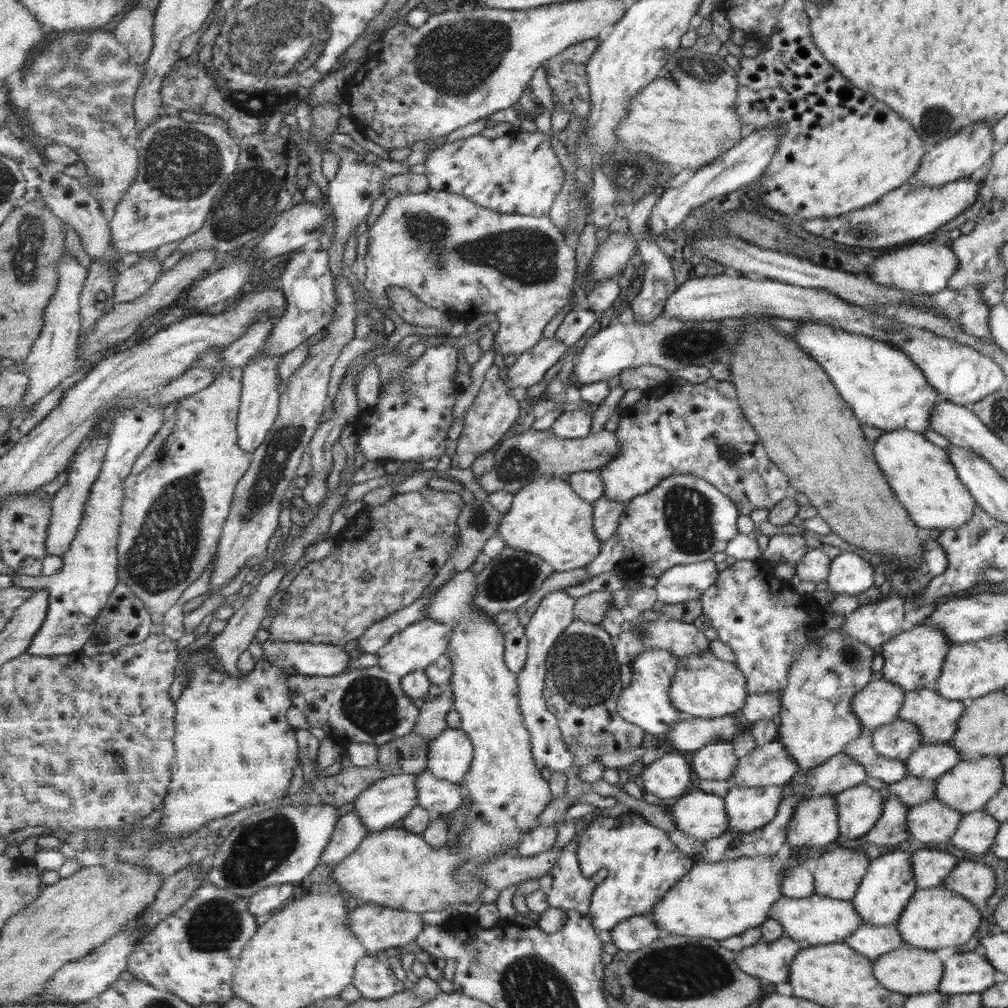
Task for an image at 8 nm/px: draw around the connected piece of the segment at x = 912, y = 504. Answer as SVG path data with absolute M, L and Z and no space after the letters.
M905 429L883 431L871 450L889 489L916 528L957 529L974 516L976 502L959 481L947 451L933 445L922 434Z

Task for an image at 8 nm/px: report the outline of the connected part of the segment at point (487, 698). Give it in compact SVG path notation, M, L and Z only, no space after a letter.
M465 570L449 578L449 582L445 582L429 598L426 618L431 622L454 626L454 634L451 636L451 644L447 650L447 655L451 657L451 664L454 668L450 688L455 693L454 708L461 713L461 728L467 732L475 747L470 772L464 778L464 787L471 798L471 805L467 811L463 837L459 839L448 837L447 845L441 849L435 849L429 844L429 841L425 840L422 833L415 833L405 827L387 827L370 833L359 844L359 848L338 863L333 870L333 879L339 881L343 887L343 893L360 900L360 904L375 903L391 907L391 909L422 913L479 902L479 895L483 888L487 888L487 883L481 879L475 879L469 883L457 881L455 874L459 866L469 860L477 864L487 864L503 854L516 853L519 840L539 826L539 816L553 800L548 775L536 764L535 755L533 755L531 733L525 725L521 699L519 699L517 674L511 672L506 663L505 634L498 628L495 621L491 621L486 615L481 615L479 610L473 606L473 595L477 593L477 575L471 570Z

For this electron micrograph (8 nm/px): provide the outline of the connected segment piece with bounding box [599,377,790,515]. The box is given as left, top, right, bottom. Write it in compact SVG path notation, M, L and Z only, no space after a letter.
M713 377L701 383L687 382L683 385L669 380L646 389L637 402L620 412L621 420L615 435L619 435L621 450L611 464L599 470L606 484L605 498L629 502L659 487L662 481L675 474L691 474L711 483L721 494L735 502L743 515L773 508L789 494L789 484L783 471L765 454L760 438L738 404L737 393L730 381L719 381Z

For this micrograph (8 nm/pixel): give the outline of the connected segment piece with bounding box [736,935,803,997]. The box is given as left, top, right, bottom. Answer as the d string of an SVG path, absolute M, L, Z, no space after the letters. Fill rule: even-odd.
M787 935L771 942L758 942L739 950L736 964L747 975L755 976L780 996L792 996L789 968L803 944Z

